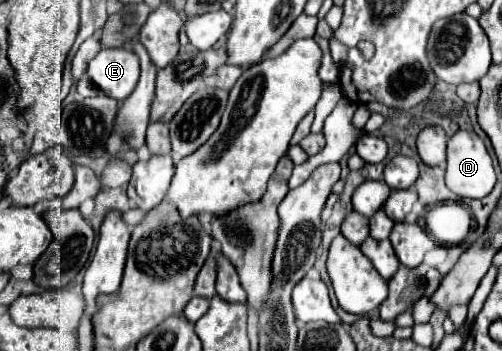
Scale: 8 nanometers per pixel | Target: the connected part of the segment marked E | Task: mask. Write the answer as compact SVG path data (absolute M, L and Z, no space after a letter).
M101 48L89 62L87 76L115 100L125 100L137 86L139 60L125 48Z

